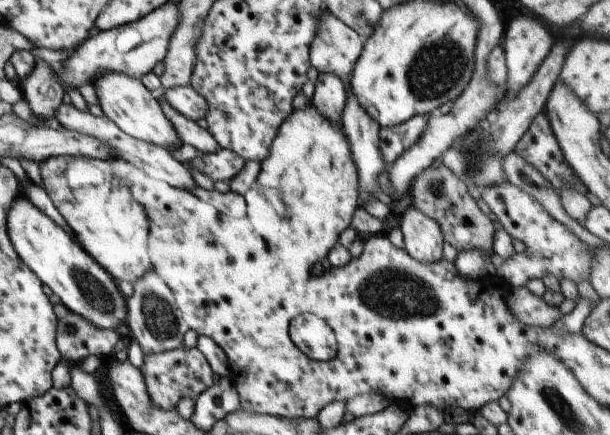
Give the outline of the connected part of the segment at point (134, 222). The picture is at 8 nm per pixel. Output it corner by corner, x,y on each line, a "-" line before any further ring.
57,156
38,162
44,190
57,211
67,221
77,242
117,281
130,284
154,267
149,251
149,222
144,207
132,198
128,187
111,169
107,160
77,156

